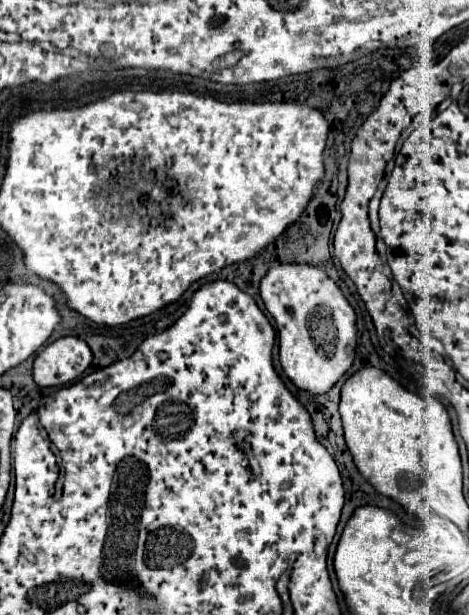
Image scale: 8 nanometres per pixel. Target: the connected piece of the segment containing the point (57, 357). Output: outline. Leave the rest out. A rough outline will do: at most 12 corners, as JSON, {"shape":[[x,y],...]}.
{"shape":[[59,338],[37,354],[41,388],[67,384],[89,368],[81,338]]}

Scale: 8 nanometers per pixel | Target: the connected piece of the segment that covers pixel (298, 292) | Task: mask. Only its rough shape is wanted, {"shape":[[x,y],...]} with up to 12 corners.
{"shape":[[307,264],[261,298],[285,376],[313,396],[353,366],[355,310]]}

